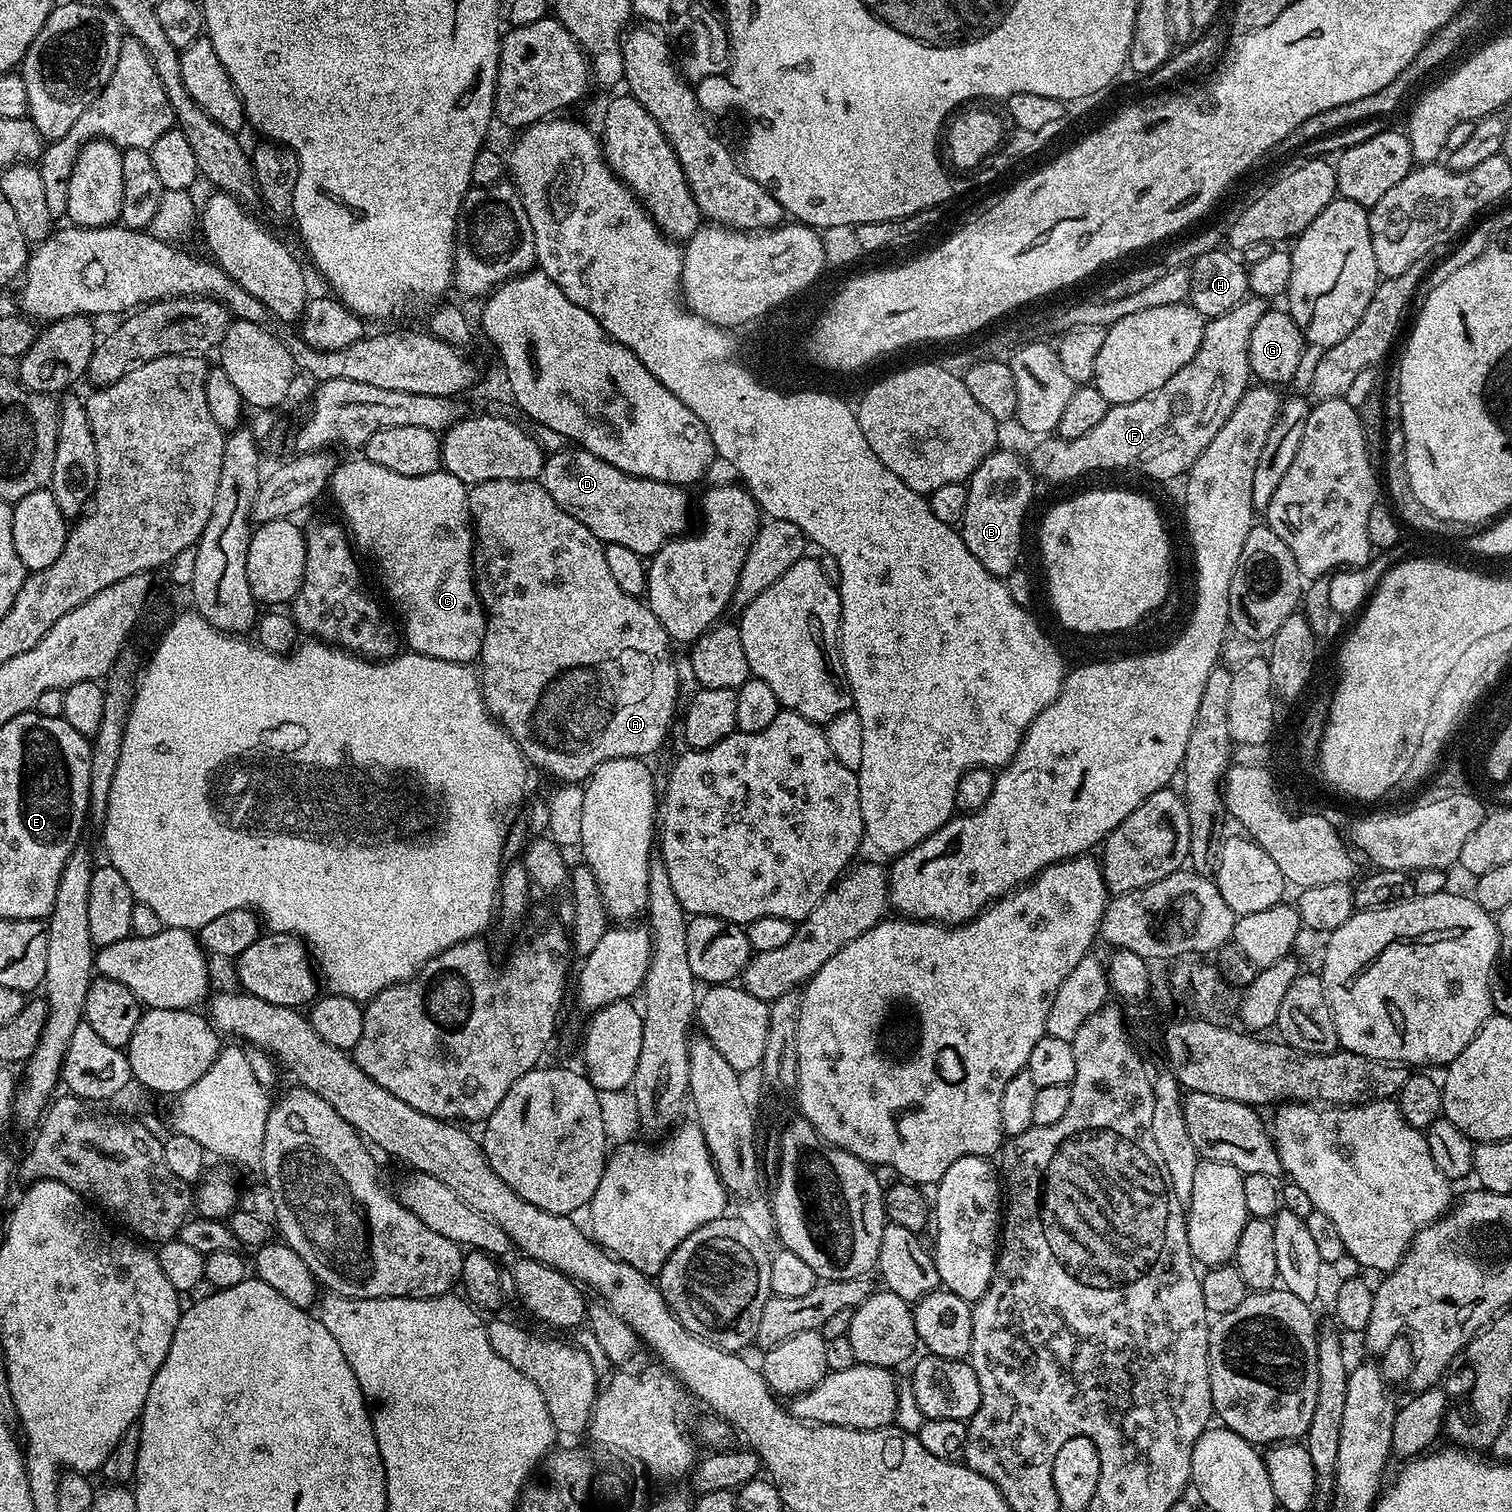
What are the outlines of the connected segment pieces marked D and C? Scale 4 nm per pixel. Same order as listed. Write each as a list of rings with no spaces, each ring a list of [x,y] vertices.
[[[568,446],[565,452],[556,452],[553,456],[551,453],[544,461],[542,483],[550,498],[554,498],[554,502],[558,502],[566,514],[578,518],[578,522],[582,522],[590,534],[597,536],[604,544],[626,546],[645,558],[655,556],[665,540],[681,535],[689,527],[688,496],[681,485],[631,476],[579,446]]]
[[[363,458],[337,463],[330,483],[330,496],[332,492],[333,502],[344,515],[342,520],[353,545],[363,555],[365,552],[370,559],[376,560],[380,584],[392,599],[393,606],[400,611],[403,643],[405,640],[411,651],[430,658],[442,658],[442,662],[471,665],[479,659],[487,616],[472,578],[474,529],[468,509],[468,489],[469,485],[443,470],[421,476],[403,476]]]

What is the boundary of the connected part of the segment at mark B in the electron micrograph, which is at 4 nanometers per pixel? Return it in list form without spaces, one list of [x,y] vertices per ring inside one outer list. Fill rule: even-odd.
[[[997,450],[976,467],[966,483],[966,514],[958,531],[964,537],[970,554],[974,554],[974,558],[978,558],[978,562],[982,562],[990,574],[1005,578],[1021,563],[1020,543],[1024,540],[1024,515],[1032,504],[1032,491],[1037,484],[1034,473],[1023,455]]]

